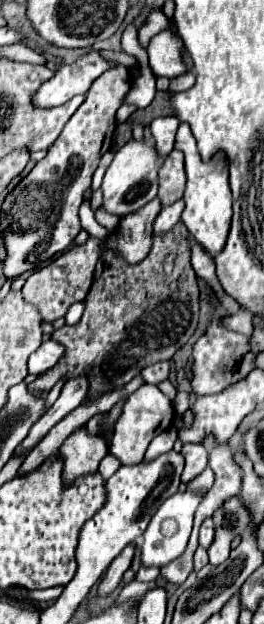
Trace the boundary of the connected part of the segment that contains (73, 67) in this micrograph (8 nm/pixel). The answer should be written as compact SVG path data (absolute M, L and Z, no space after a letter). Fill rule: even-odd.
M88 52L84 56L80 56L76 62L72 64L64 64L60 66L60 70L54 74L54 78L50 82L46 82L38 94L34 96L34 104L36 106L60 106L64 102L68 102L72 96L76 94L86 94L92 86L92 82L108 68L118 66L116 62L104 60L98 52Z

